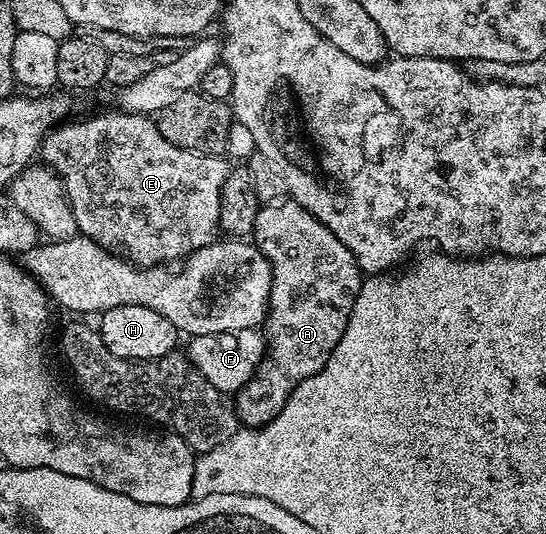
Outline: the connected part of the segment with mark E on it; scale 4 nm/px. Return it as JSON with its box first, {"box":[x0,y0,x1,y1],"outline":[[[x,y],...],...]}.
{"box":[39,108,230,267],"outline":[[[113,108],[109,114],[96,114],[93,118],[82,119],[81,122],[71,122],[57,126],[45,136],[44,143],[40,146],[39,157],[44,158],[43,165],[60,178],[69,206],[77,221],[77,228],[83,237],[94,240],[106,250],[123,252],[129,262],[143,267],[175,263],[177,260],[187,258],[195,250],[206,248],[212,242],[217,241],[220,230],[222,194],[230,173],[230,162],[227,157],[190,152],[186,148],[178,148],[174,144],[170,144],[170,140],[166,140],[166,136],[162,136],[162,132],[158,132],[155,121],[146,114],[126,114],[119,108]]]}

